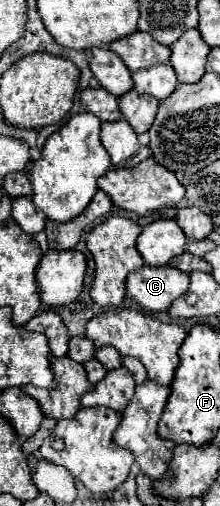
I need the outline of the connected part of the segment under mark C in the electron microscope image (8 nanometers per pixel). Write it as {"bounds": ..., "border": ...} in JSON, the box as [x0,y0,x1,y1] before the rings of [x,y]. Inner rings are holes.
{"bounds":[127,266,189,312],"border":[[[143,266],[127,276],[127,292],[151,312],[165,312],[173,300],[187,294],[189,274],[171,266]]]}

